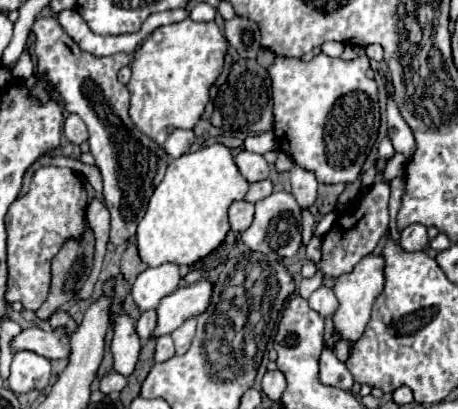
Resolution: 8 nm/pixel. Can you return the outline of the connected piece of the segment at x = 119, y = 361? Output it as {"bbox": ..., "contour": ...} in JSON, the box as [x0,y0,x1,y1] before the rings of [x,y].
{"bbox":[109,310,141,376],"contour":[[[125,310],[111,312],[109,324],[113,326],[113,340],[111,340],[111,352],[115,360],[113,368],[123,376],[131,376],[139,358],[141,338],[137,336],[135,324]]]}

